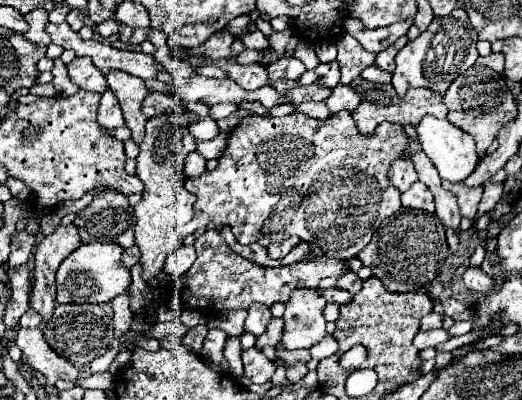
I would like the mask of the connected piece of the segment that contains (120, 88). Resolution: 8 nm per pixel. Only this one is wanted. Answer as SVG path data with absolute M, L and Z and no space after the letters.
M112 71L106 77L110 89L114 91L114 95L120 101L122 107L122 115L124 115L124 123L126 127L132 131L132 139L140 145L144 139L144 125L146 125L146 117L142 115L142 101L152 93L142 79L132 77L128 73L120 73L120 71Z

